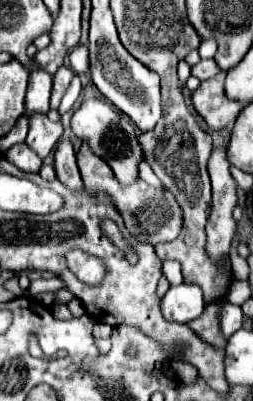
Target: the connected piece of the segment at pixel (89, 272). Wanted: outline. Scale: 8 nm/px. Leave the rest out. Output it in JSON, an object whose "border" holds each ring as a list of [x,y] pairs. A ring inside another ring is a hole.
{"border":[[[69,251],[67,253],[67,263],[69,263],[69,269],[83,281],[83,283],[89,283],[89,285],[95,285],[103,279],[103,273],[105,273],[105,267],[103,263],[93,257],[93,255],[87,255],[83,251]]]}

